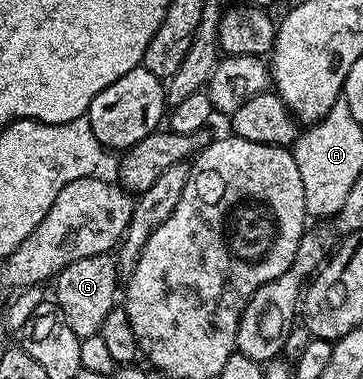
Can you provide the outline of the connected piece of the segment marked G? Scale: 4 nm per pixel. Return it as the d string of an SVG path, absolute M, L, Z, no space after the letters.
M111 253L74 260L74 264L66 264L66 268L62 268L62 272L56 275L54 305L62 312L66 324L70 324L74 336L88 340L99 335L102 320L106 320L106 316L117 305L116 281L121 281L121 278L118 263Z

